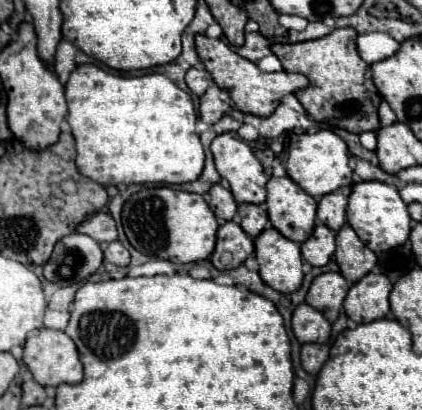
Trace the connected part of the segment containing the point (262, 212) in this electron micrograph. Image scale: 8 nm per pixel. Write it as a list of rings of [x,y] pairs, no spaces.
[[[241,203],[239,205],[239,215],[241,215],[243,231],[247,231],[247,235],[251,235],[251,237],[257,237],[267,227],[267,223],[269,223],[265,205]]]

